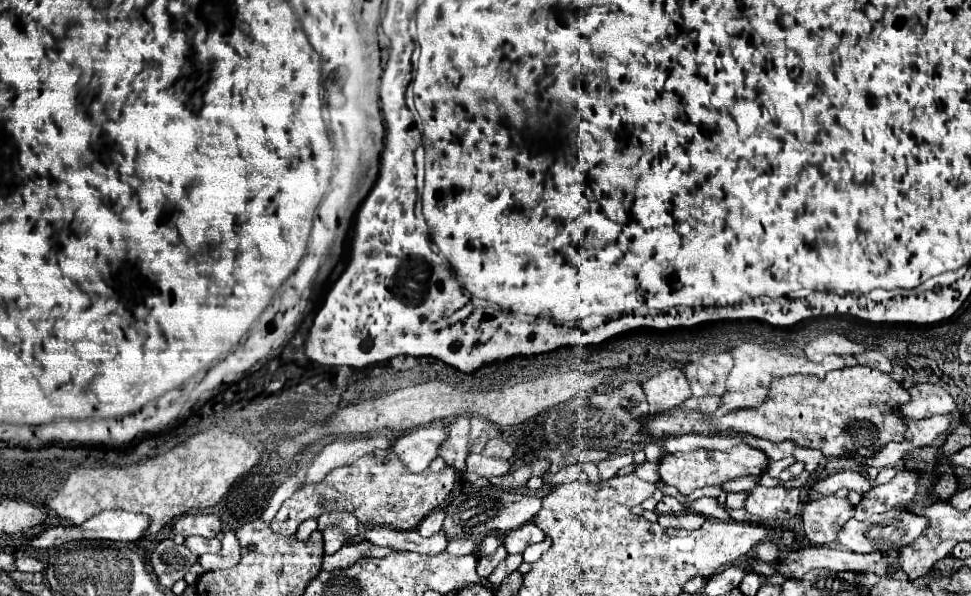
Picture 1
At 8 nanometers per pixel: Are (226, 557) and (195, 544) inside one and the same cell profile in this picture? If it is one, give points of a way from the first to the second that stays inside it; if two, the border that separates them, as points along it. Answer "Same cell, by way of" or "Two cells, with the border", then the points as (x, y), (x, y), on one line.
Two cells, with the border (198, 558), (204, 554), (215, 554), (217, 553), (217, 551), (220, 551), (222, 547), (221, 535)

